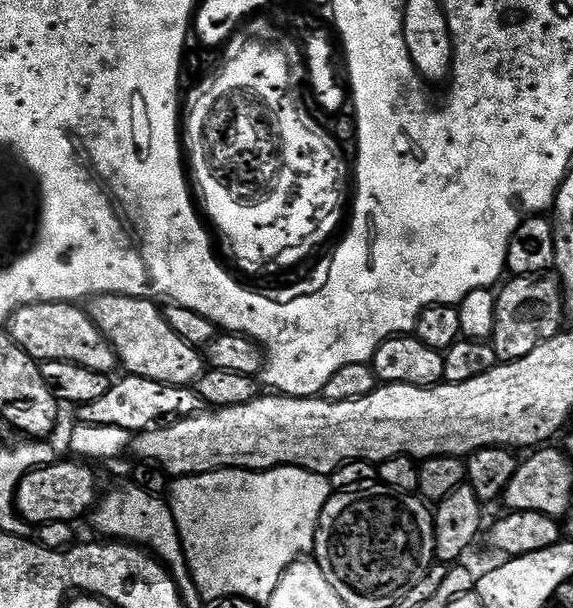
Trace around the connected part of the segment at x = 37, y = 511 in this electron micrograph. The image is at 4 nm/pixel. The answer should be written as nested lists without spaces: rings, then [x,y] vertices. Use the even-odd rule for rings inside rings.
[[[84,461],[49,463],[47,467],[36,467],[29,471],[16,490],[16,510],[21,519],[29,525],[46,523],[75,524],[76,519],[86,516],[96,507],[96,475]]]

